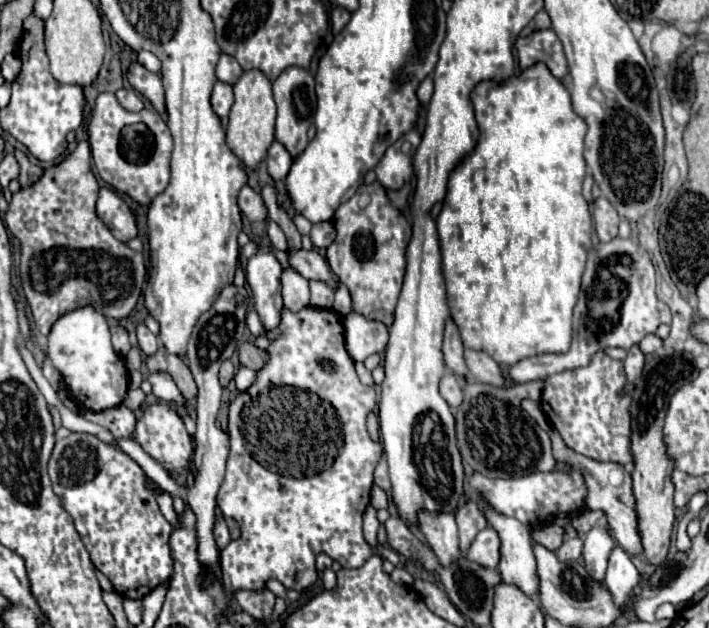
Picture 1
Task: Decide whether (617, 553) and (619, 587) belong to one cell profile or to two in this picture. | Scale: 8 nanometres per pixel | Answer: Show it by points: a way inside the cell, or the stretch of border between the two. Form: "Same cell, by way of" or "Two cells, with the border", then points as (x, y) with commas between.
Same cell, by way of (619, 570)

